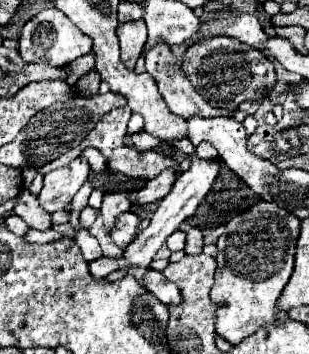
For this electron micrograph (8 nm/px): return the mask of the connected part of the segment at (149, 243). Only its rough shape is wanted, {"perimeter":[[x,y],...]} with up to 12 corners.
{"perimeter":[[188,138],[174,146],[192,164],[160,200],[150,226],[122,254],[150,266],[154,254],[210,192],[216,160],[194,156]]}

